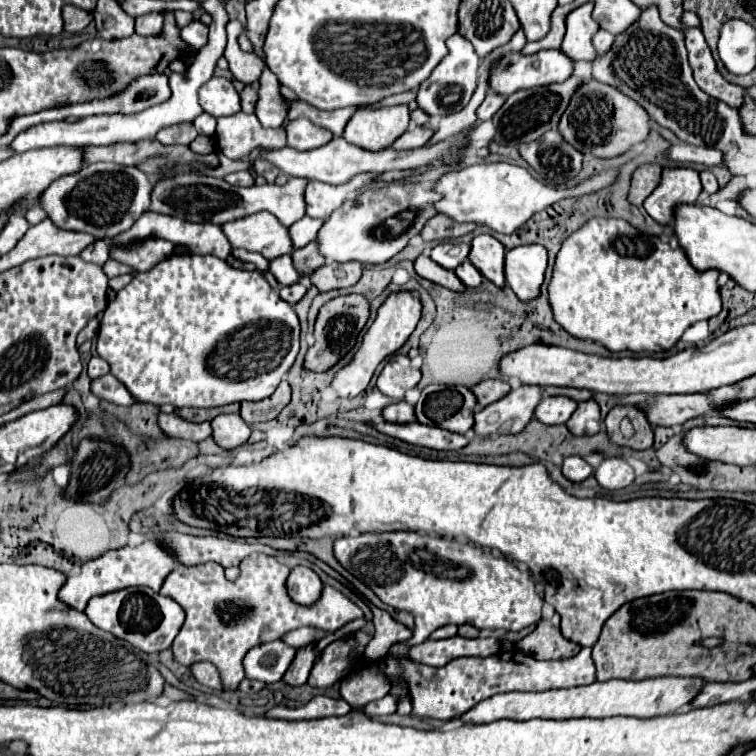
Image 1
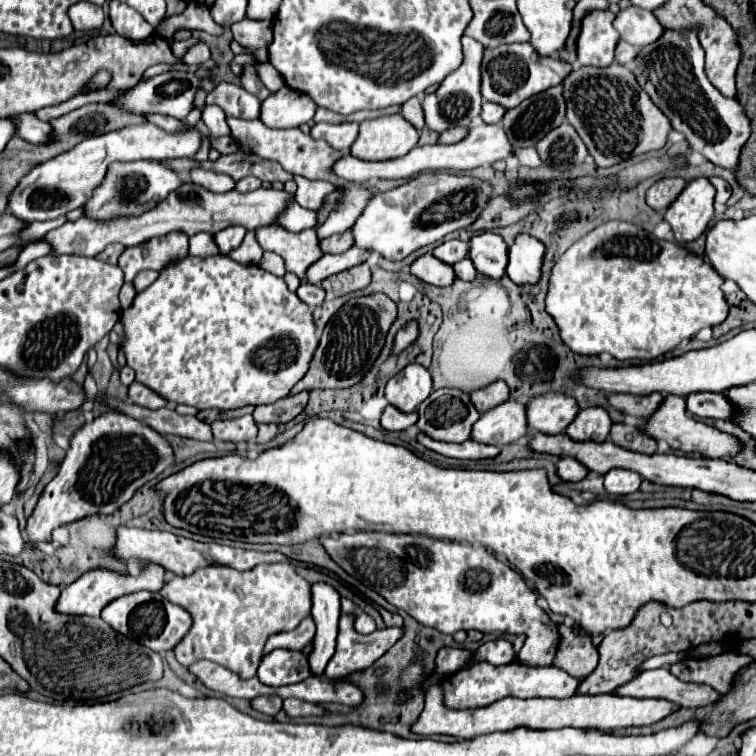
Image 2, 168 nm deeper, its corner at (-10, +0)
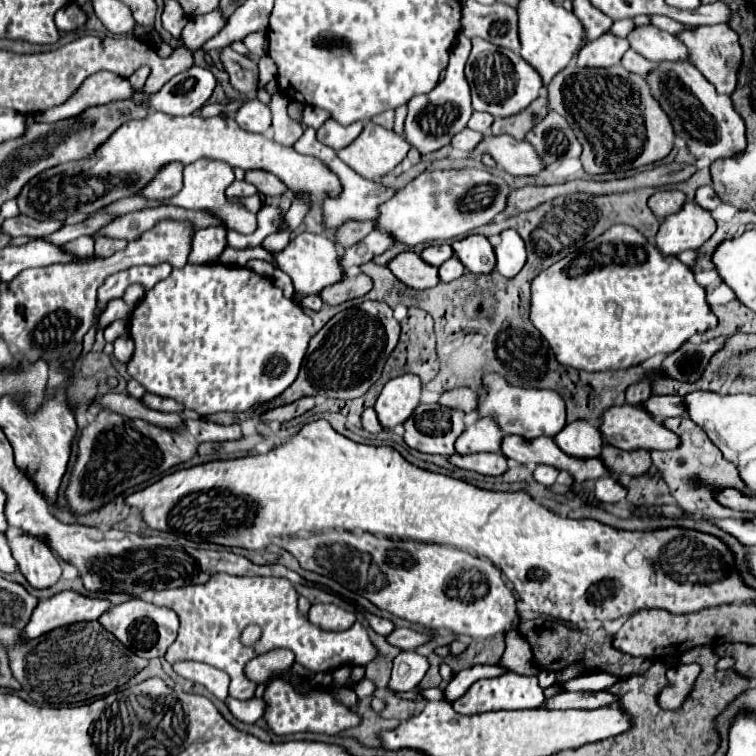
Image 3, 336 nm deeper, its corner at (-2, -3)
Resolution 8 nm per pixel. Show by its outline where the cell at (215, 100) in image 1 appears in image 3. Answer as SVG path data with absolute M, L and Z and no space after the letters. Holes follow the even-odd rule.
M259 99L247 101L237 113L235 113L235 121L239 123L239 127L243 127L245 131L251 133L265 133L271 127L271 111L265 103L261 103Z

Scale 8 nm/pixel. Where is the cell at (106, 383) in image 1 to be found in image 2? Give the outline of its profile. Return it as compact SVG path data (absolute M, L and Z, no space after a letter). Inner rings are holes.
M133 382L129 386L129 402L139 404L139 406L145 406L145 408L153 408L153 410L155 408L161 408L161 406L167 406L167 402L159 394L155 394L153 390L145 388L139 382Z

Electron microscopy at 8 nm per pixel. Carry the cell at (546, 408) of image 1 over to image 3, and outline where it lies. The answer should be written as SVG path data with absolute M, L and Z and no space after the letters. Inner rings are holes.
M499 373L483 375L485 397L479 397L477 417L493 417L505 435L521 435L525 439L535 439L541 435L555 437L565 427L565 403L557 391L549 389L525 389L513 387Z

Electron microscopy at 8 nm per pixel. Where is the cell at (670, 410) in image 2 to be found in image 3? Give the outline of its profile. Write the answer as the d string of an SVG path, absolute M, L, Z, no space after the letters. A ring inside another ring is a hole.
M633 405L609 407L601 415L599 431L607 445L619 449L671 449L675 443L675 435L667 431L659 421L651 419L647 411L637 409Z

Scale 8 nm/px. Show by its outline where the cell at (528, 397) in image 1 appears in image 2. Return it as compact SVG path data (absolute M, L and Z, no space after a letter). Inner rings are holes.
M507 400L497 408L481 414L475 422L471 438L475 442L507 446L527 434L527 406L517 400Z

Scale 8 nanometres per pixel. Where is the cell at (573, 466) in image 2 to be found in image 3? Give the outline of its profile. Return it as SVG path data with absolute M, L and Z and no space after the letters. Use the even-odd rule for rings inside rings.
M537 465L537 469L533 471L533 479L545 487L553 485L555 479L557 479L559 471L555 467L549 467L549 465Z

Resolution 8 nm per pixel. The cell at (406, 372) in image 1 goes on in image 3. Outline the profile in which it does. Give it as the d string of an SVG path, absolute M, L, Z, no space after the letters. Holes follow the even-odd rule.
M401 375L385 383L375 403L381 427L393 429L405 423L419 405L419 397L421 397L421 381L417 375Z

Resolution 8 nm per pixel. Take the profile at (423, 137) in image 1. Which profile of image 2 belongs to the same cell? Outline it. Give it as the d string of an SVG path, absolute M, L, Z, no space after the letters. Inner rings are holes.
M461 126L447 128L445 132L439 134L439 144L455 144L455 142L459 142L465 134L467 134L467 128L461 128Z

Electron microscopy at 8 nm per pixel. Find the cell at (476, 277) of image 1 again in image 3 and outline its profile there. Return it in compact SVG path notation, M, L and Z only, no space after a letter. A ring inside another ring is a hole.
M451 257L451 259L447 259L447 263L443 263L441 267L439 267L439 279L441 281L453 281L453 279L459 279L461 275L465 273L465 267L463 267L463 263L459 263L459 259L455 259L455 257Z

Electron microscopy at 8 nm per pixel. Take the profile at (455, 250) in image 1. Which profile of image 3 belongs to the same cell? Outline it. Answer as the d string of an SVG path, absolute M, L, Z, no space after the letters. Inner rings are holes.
M439 243L439 245L429 245L421 251L421 259L429 265L435 265L439 267L443 261L447 261L449 257L453 257L453 251L451 251L451 245L447 243Z

